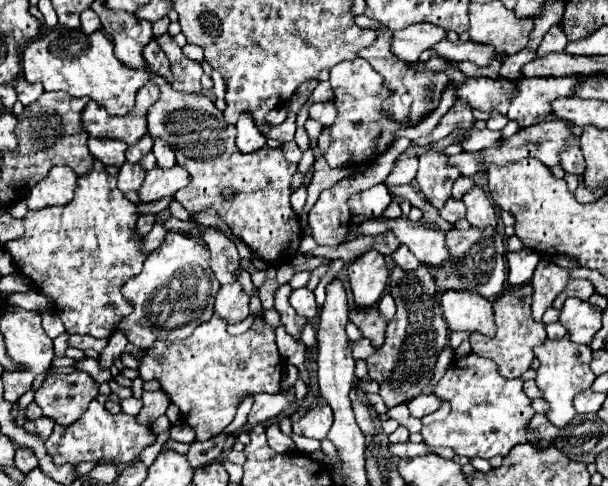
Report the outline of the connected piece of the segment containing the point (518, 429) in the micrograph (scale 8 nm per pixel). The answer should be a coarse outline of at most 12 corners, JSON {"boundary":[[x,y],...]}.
{"boundary":[[476,354],[452,358],[422,428],[458,456],[506,456],[536,414],[522,380]]}

